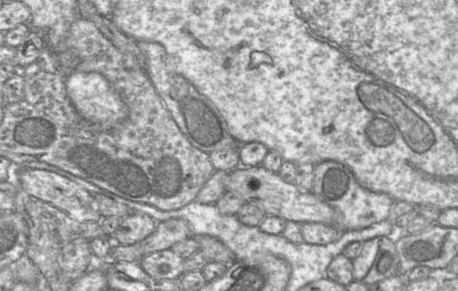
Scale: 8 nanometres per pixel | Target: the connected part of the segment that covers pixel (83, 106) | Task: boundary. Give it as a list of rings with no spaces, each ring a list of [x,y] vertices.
[[[75,70],[65,85],[77,112],[93,126],[110,129],[126,118],[124,101],[102,74]]]

